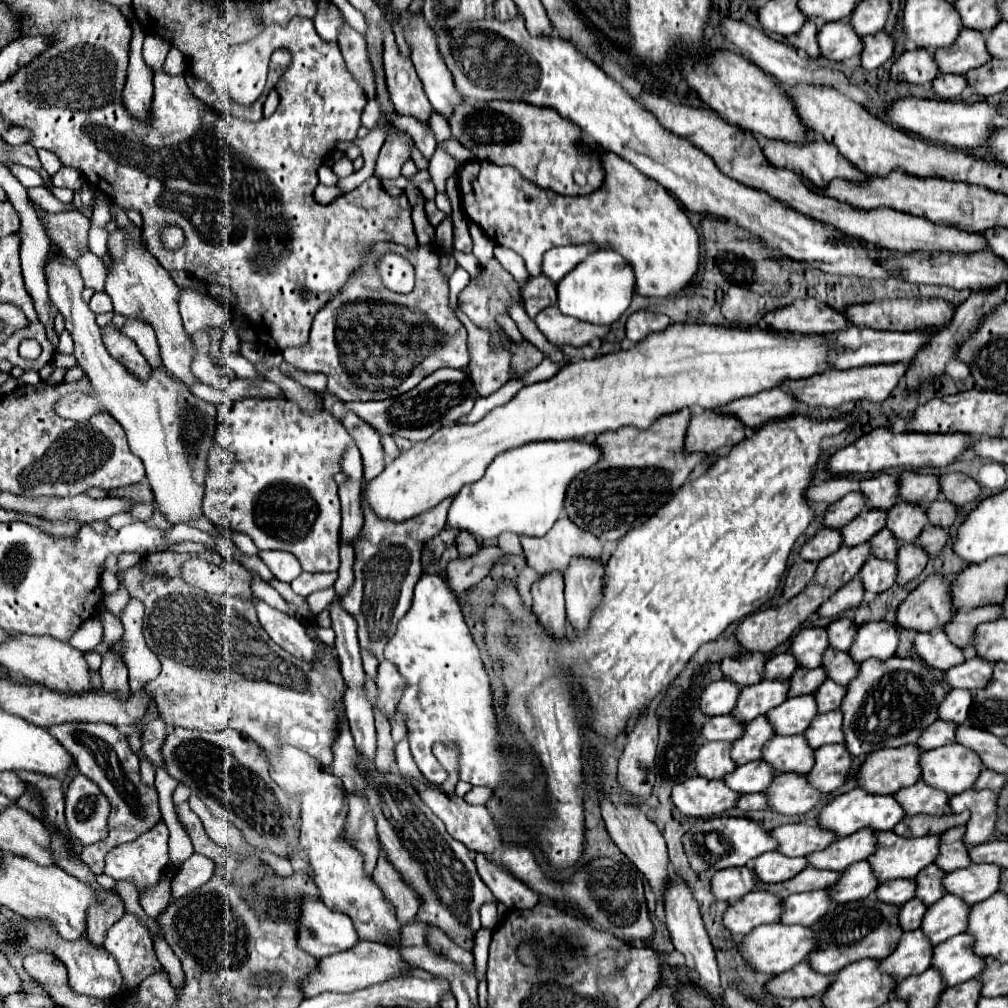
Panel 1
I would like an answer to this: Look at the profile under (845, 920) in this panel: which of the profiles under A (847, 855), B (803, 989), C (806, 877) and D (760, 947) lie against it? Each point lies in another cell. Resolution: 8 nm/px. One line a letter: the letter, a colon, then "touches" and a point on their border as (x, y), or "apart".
A: apart
B: touches (818, 971)
C: apart
D: touches (816, 940)

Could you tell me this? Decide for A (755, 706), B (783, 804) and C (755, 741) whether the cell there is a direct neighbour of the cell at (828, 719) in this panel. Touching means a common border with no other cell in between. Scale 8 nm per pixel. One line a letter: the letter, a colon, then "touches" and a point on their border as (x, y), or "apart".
A: apart
B: apart
C: apart

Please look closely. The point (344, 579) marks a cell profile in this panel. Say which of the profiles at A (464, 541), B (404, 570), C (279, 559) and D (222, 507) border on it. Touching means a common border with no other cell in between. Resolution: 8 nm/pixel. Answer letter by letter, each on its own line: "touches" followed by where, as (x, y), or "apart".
A: apart
B: touches (353, 573)
C: apart
D: touches (339, 556)

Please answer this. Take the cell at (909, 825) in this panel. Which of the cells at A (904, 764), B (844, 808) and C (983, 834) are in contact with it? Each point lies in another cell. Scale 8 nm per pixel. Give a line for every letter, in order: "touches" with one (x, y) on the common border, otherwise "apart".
A: apart
B: touches (898, 822)
C: touches (961, 812)

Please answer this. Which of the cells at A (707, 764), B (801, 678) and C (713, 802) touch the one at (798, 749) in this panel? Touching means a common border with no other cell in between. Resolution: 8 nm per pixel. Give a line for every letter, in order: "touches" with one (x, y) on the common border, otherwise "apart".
A: apart
B: apart
C: apart

